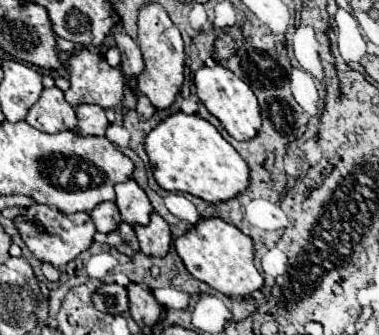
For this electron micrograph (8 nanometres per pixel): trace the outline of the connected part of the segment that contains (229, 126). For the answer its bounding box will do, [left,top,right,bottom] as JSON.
[194,66,260,140]

